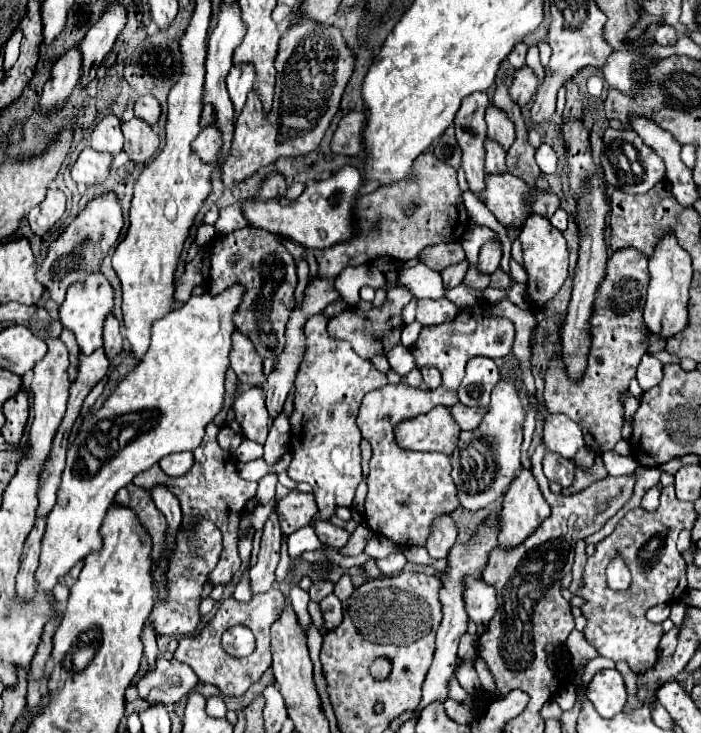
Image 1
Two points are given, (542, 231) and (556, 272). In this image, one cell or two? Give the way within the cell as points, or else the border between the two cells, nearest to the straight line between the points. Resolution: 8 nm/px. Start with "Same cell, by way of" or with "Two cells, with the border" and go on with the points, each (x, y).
Same cell, by way of (553, 253)

